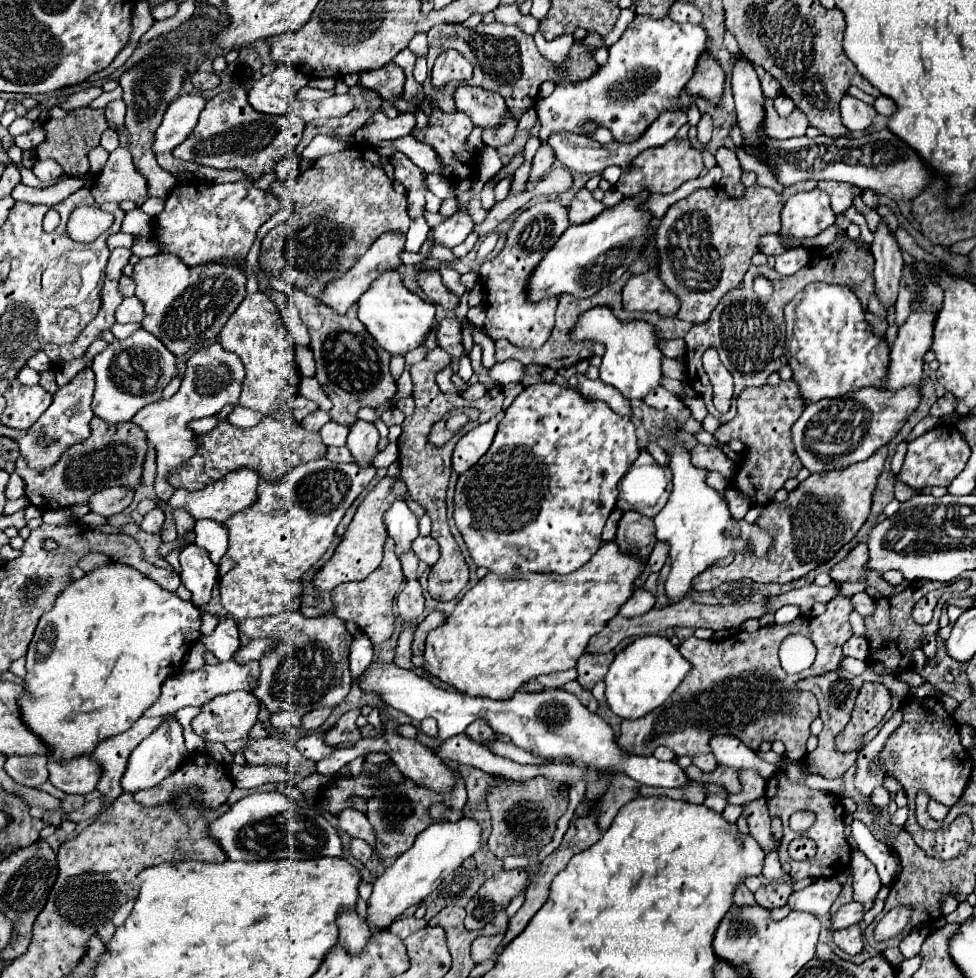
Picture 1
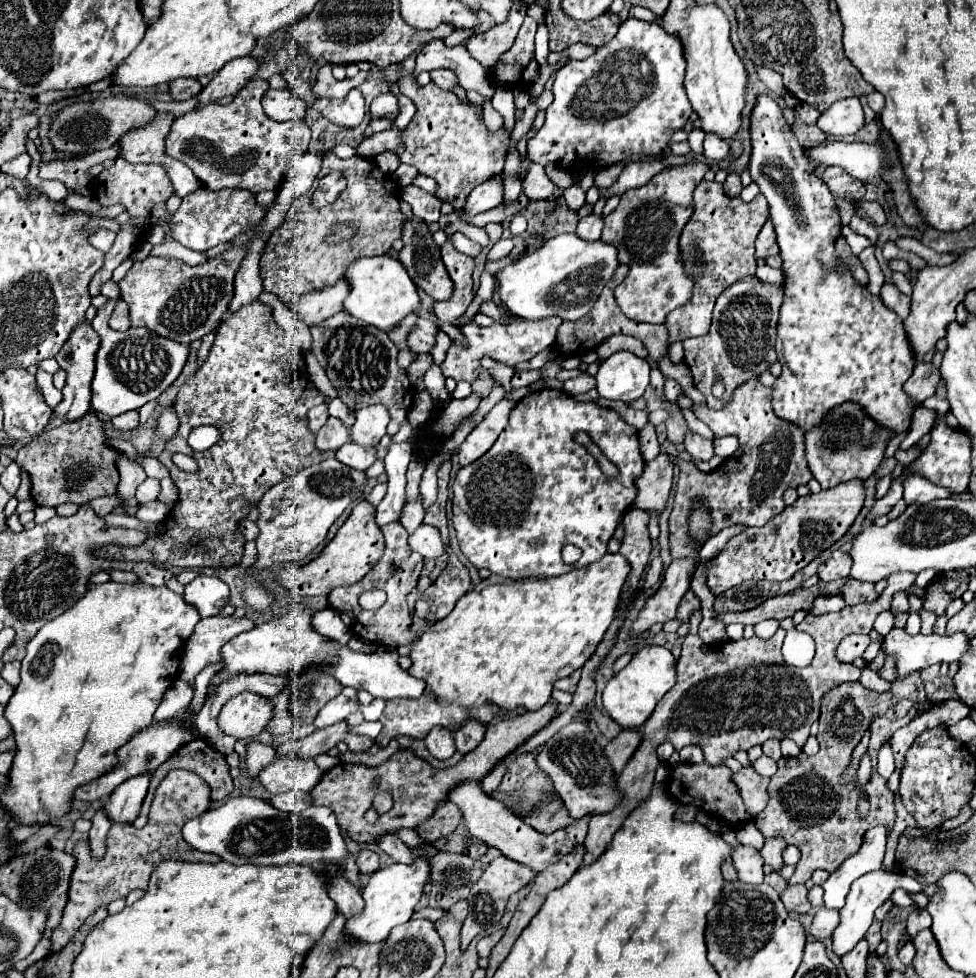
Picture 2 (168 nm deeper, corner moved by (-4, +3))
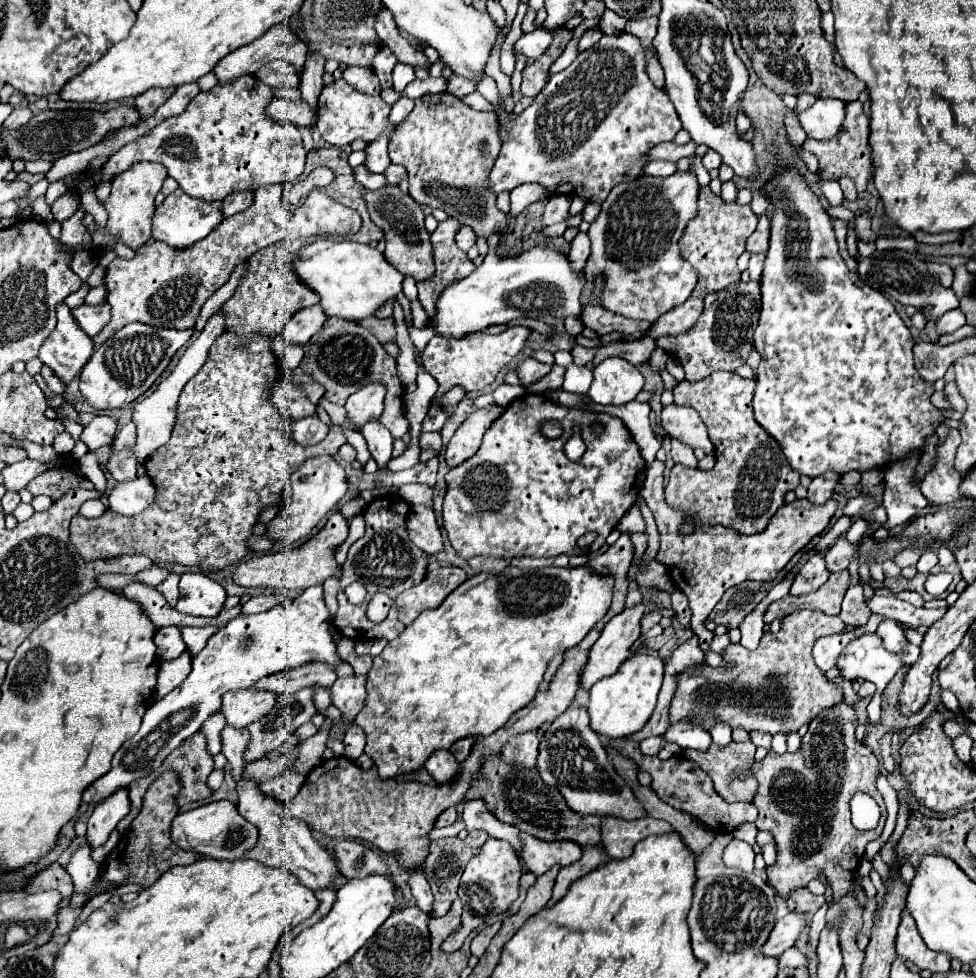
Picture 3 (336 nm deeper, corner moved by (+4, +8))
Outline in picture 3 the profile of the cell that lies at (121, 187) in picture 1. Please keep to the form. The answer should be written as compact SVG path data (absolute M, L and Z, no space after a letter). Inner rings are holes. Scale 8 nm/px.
M138 162L132 168L128 168L126 172L122 172L120 176L116 176L116 180L112 180L112 192L110 192L108 200L102 204L108 212L108 222L106 222L104 230L94 232L94 244L98 248L112 250L112 246L116 242L122 242L130 248L140 248L146 240L150 240L152 216L156 210L154 198L160 192L166 176L168 176L168 172L158 162Z

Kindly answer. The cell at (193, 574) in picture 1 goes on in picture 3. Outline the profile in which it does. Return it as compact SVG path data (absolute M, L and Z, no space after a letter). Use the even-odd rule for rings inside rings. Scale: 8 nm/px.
M186 572L180 576L180 598L176 602L176 610L190 614L190 616L218 616L222 610L222 604L226 600L226 590L214 582L212 578L200 574L200 572Z

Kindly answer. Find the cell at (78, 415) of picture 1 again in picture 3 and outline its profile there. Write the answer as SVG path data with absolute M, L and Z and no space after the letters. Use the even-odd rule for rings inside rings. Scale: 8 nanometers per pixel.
M58 304L56 330L42 344L38 358L48 364L60 382L68 388L70 382L82 372L82 366L94 352L94 342L72 320L72 312L66 304Z

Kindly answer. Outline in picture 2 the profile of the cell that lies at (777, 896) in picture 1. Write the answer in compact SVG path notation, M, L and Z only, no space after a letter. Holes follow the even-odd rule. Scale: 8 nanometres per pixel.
M792 885L782 893L782 903L786 905L788 911L796 911L796 913L808 913L812 909L810 901L806 899L806 885Z

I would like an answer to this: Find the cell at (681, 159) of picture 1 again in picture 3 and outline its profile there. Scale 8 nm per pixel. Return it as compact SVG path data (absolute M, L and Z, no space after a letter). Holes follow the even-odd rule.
M692 170L674 172L666 178L640 176L624 182L608 194L598 218L590 224L592 254L586 264L588 288L582 294L586 304L592 280L602 272L606 278L600 304L606 310L634 320L654 322L670 308L682 304L696 286L696 270L680 256L678 238L688 220L696 214L698 180Z

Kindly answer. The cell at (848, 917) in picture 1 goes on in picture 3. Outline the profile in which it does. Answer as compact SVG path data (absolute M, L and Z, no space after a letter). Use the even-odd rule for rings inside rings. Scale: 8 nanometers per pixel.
M796 912L786 914L784 918L776 920L774 930L770 932L768 942L764 944L764 954L766 956L780 956L786 948L794 946L796 938L800 936L800 932L808 926L806 916L800 916Z

